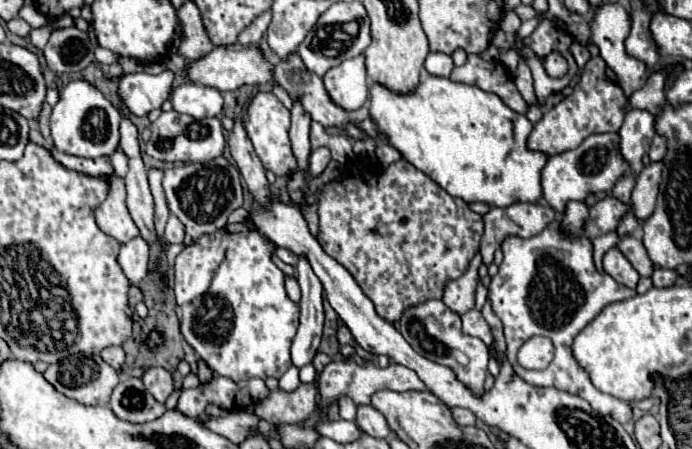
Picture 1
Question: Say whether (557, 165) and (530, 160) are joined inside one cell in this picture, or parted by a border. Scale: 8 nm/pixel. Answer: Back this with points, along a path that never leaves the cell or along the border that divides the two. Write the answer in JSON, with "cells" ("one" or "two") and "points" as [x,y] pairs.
{"cells":"two","points":[[542,201],[542,185],[540,176],[543,172],[543,167],[545,167],[545,165],[547,164],[548,158]]}

